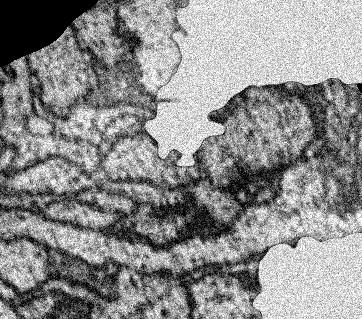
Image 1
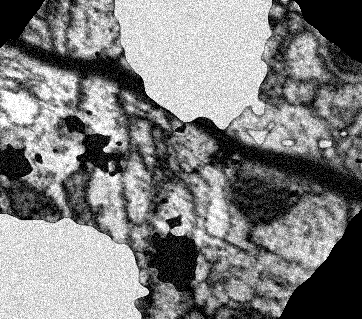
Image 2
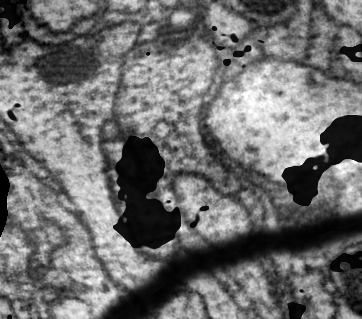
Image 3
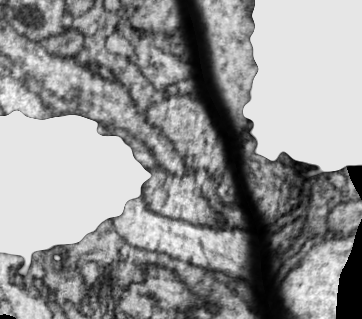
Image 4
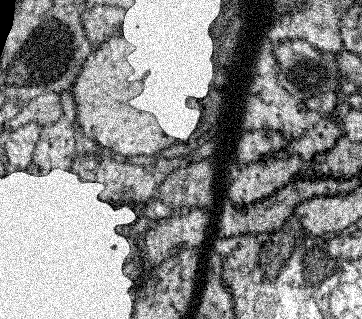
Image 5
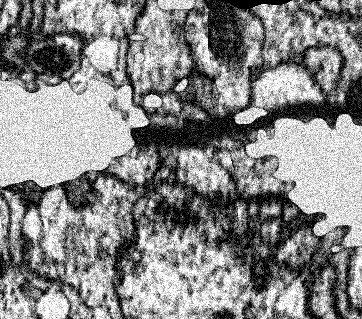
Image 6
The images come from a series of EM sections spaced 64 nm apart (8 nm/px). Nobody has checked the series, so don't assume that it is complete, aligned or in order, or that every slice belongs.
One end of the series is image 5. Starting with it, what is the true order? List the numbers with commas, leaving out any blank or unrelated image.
5, 6, 1, 4, 3, 2

